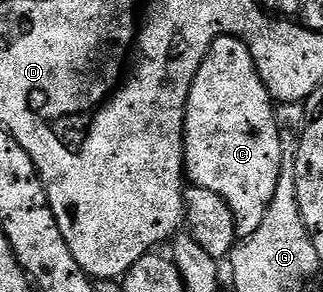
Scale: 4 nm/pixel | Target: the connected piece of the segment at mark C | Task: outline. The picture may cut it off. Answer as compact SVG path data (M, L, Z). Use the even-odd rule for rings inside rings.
M234 36L215 38L189 88L183 117L183 169L190 185L209 188L209 192L217 192L221 200L229 204L235 217L235 232L240 239L247 239L257 232L277 190L282 150L275 119L276 107L263 83L262 73L255 67L255 57L243 40Z

